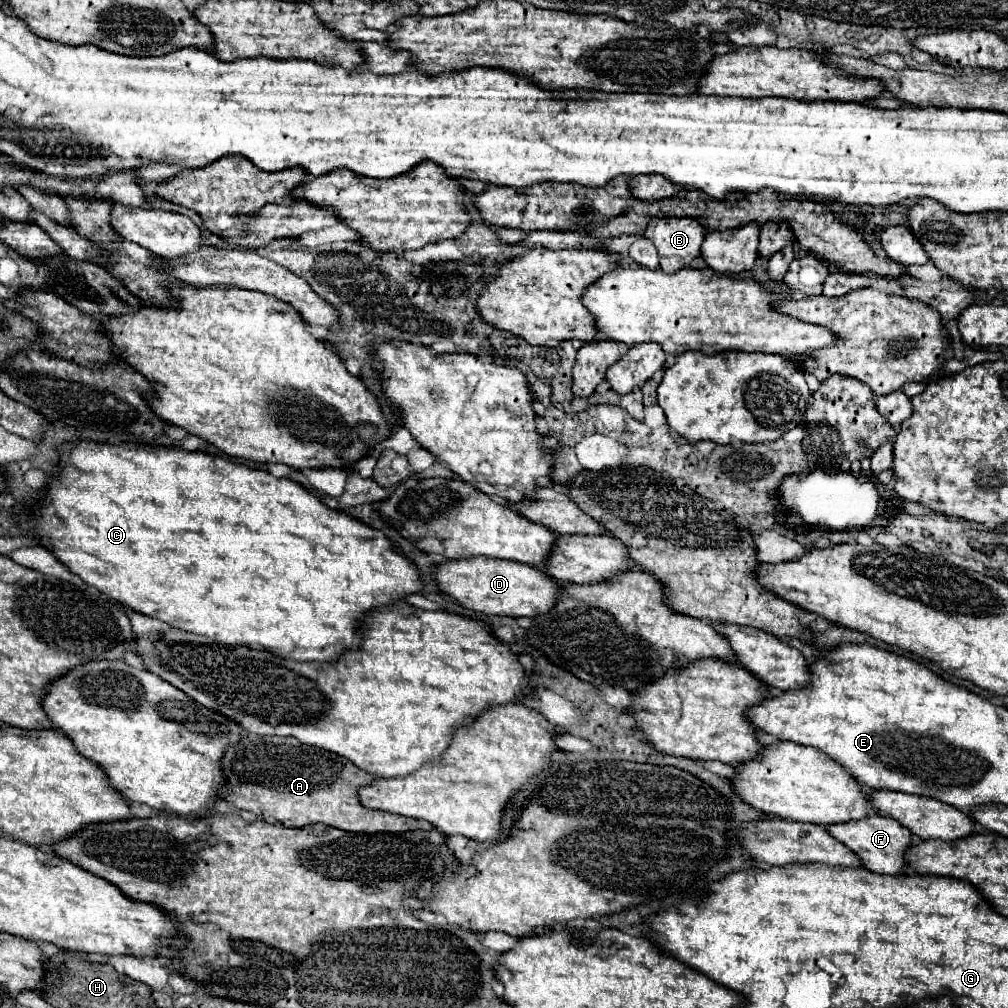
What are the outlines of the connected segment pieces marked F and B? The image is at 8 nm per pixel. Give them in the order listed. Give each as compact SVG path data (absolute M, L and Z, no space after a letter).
M874 814L864 820L832 824L832 826L828 826L828 830L830 830L830 834L834 834L834 838L840 838L840 842L846 842L846 846L850 846L850 850L854 850L856 854L862 854L862 862L866 862L864 868L868 868L876 874L890 874L890 876L906 874L906 868L908 868L906 850L912 848L914 834L906 826L900 826L900 822L896 822L894 818Z
M654 218L646 232L660 254L660 268L674 274L700 256L704 226L698 218Z

